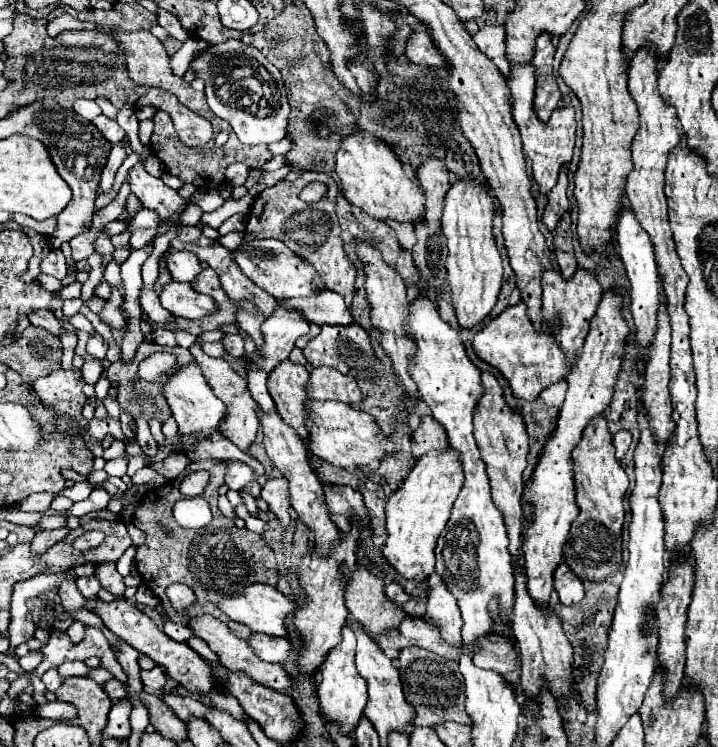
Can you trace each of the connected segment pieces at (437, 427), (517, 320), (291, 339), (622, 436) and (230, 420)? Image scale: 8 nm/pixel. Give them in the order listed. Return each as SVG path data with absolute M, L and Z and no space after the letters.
M424 415L418 429L412 433L412 455L414 459L422 457L426 451L444 451L448 447L448 435L446 429L432 417Z
M520 301L518 305L512 305L506 311L502 311L496 319L492 319L486 327L482 327L476 333L476 337L472 339L472 347L480 359L496 367L508 379L516 397L532 401L546 387L566 379L574 365L570 365L570 359L556 343L552 327L544 323L542 329L536 331L534 323L526 315L526 309L526 303Z
M278 307L270 319L264 321L262 333L266 345L256 353L254 363L264 371L272 371L280 361L284 361L298 337L310 331L310 321L302 311L292 307Z
M618 431L618 433L614 435L612 443L614 443L614 447L616 447L616 459L622 459L624 453L628 451L630 443L632 443L632 433L630 433L630 431Z
M196 339L196 343L190 347L190 353L194 355L196 363L200 365L202 375L204 375L206 383L210 385L210 389L214 391L214 395L226 403L228 415L226 415L226 419L222 421L222 431L220 431L220 433L222 433L224 437L228 437L228 439L230 439L236 447L240 447L242 451L250 449L250 445L252 445L252 441L254 441L254 437L256 437L256 431L258 431L258 427L260 427L260 421L258 421L258 415L256 415L256 401L252 399L250 391L248 391L246 379L242 379L242 377L230 367L230 363L228 363L226 359L214 359L214 357L206 355L204 349L202 349L202 339Z

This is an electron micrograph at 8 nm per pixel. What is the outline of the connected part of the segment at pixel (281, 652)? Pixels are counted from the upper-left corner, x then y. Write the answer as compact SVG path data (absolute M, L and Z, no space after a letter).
M254 633L254 639L248 641L248 645L270 663L284 663L290 655L294 655L294 645L286 637L272 637L264 633Z

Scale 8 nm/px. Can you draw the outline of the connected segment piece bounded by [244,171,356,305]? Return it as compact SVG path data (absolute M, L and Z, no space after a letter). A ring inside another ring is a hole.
M308 171L302 173L296 181L278 181L272 187L266 187L264 193L260 193L252 205L250 211L250 221L244 233L244 241L250 243L254 239L264 239L264 237L274 237L284 241L292 251L298 251L298 255L302 255L308 263L312 263L318 271L318 275L322 275L322 279L326 279L326 289L332 289L336 293L340 293L346 303L352 303L354 297L354 283L356 283L356 265L350 261L350 257L344 251L344 243L342 243L342 229L338 223L338 215L336 215L336 197L340 193L340 185L338 181L324 171ZM310 181L322 181L328 185L328 197L318 203L318 205L304 205L304 201L298 199L298 191L310 183Z

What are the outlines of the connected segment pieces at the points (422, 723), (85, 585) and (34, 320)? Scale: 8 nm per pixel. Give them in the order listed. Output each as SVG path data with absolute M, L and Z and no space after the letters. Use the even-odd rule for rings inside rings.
M406 647L398 657L400 679L404 687L406 701L416 709L416 727L436 727L446 721L460 725L470 725L470 715L464 711L464 687L462 677L458 675L456 661L444 659L422 647Z
M80 577L76 585L78 585L78 591L80 591L86 599L96 599L96 597L98 597L98 591L102 589L96 577Z
M36 311L34 315L30 315L30 323L36 327L42 327L50 333L54 333L56 337L62 335L62 325L58 323L58 319L54 317L52 311Z

